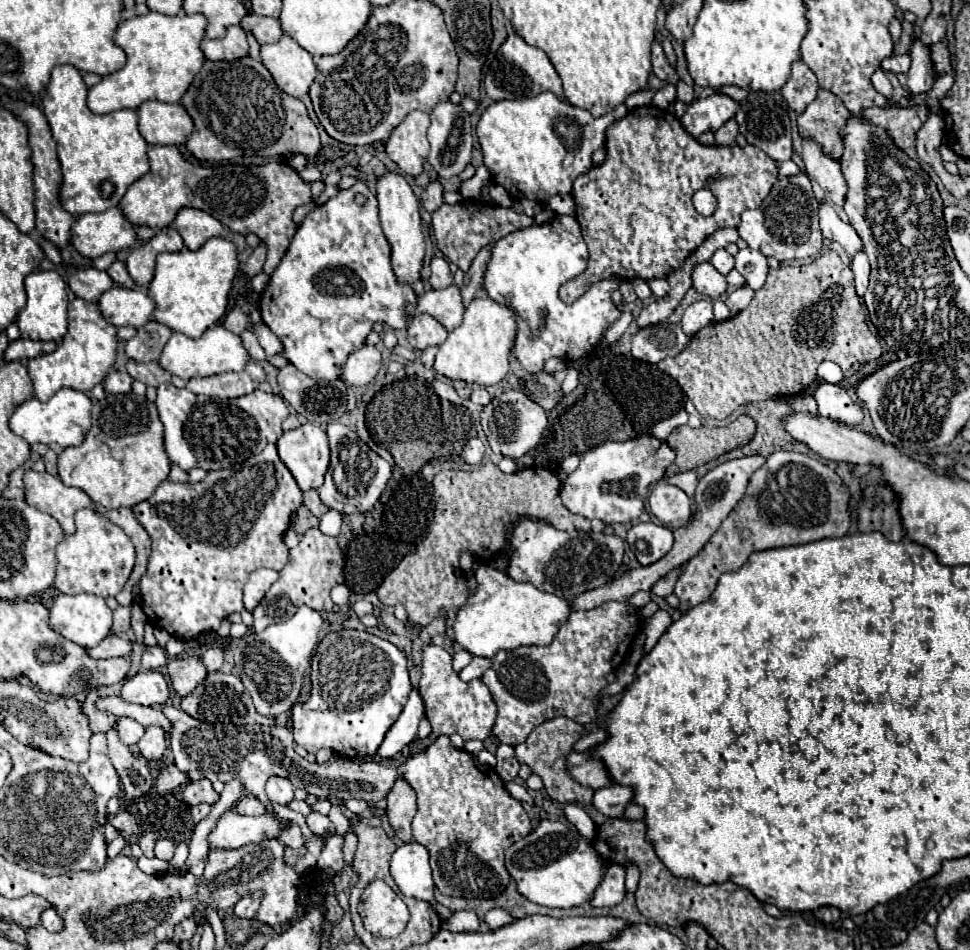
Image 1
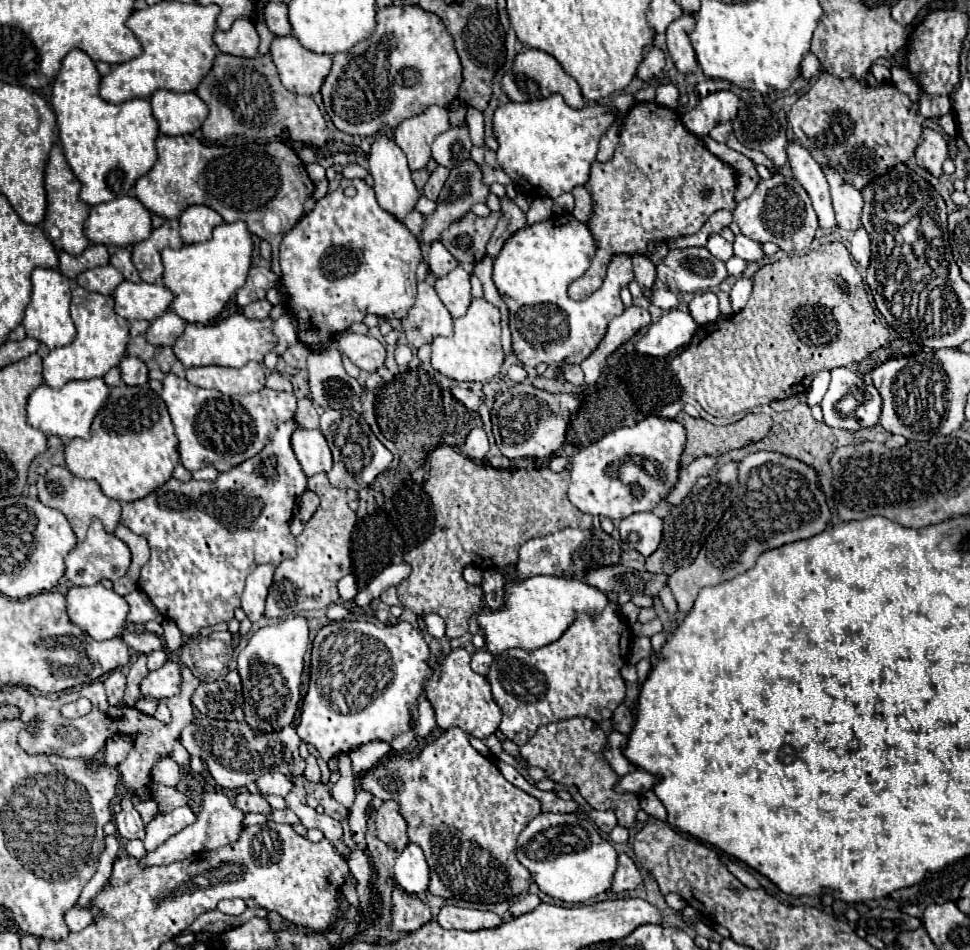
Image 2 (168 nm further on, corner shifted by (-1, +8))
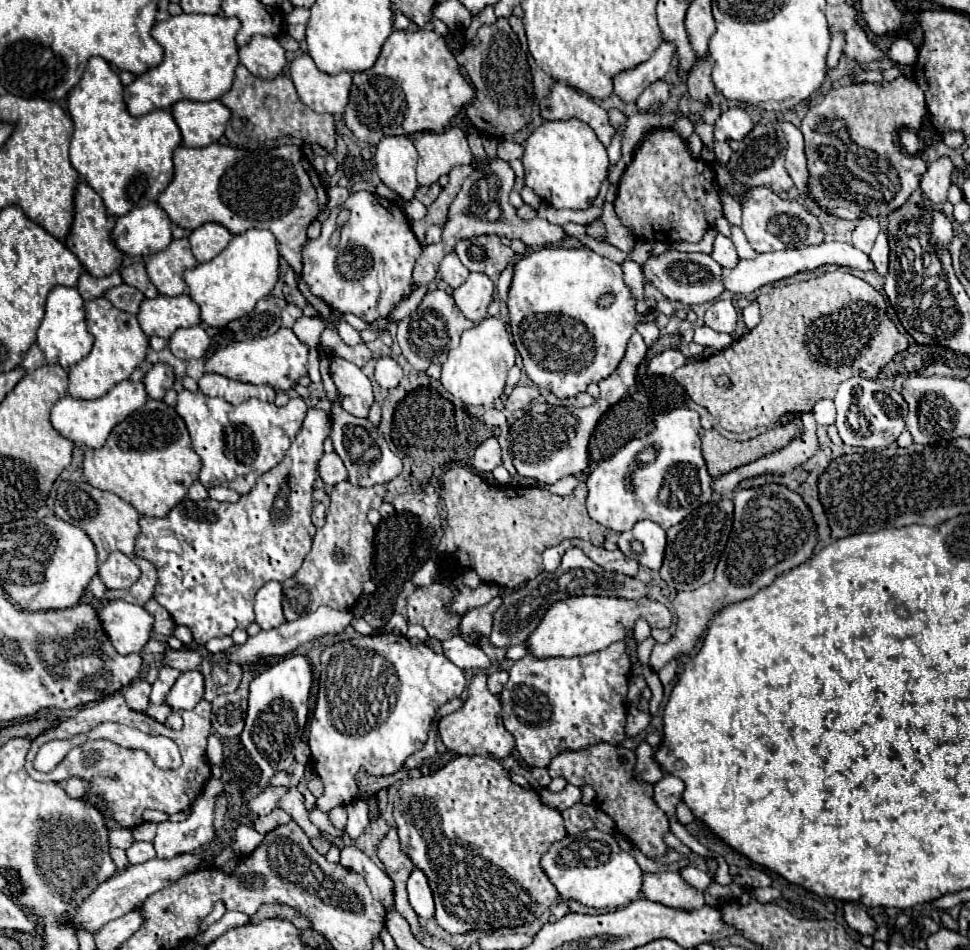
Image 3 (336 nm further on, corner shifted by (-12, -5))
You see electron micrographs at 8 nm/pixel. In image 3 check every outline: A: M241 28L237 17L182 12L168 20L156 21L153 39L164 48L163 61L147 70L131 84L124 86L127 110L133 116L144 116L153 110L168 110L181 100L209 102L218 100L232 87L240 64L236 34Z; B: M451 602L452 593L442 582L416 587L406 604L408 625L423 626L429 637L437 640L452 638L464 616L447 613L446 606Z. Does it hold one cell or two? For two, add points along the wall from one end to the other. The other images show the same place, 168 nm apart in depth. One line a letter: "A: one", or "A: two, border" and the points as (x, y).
A: one
B: one

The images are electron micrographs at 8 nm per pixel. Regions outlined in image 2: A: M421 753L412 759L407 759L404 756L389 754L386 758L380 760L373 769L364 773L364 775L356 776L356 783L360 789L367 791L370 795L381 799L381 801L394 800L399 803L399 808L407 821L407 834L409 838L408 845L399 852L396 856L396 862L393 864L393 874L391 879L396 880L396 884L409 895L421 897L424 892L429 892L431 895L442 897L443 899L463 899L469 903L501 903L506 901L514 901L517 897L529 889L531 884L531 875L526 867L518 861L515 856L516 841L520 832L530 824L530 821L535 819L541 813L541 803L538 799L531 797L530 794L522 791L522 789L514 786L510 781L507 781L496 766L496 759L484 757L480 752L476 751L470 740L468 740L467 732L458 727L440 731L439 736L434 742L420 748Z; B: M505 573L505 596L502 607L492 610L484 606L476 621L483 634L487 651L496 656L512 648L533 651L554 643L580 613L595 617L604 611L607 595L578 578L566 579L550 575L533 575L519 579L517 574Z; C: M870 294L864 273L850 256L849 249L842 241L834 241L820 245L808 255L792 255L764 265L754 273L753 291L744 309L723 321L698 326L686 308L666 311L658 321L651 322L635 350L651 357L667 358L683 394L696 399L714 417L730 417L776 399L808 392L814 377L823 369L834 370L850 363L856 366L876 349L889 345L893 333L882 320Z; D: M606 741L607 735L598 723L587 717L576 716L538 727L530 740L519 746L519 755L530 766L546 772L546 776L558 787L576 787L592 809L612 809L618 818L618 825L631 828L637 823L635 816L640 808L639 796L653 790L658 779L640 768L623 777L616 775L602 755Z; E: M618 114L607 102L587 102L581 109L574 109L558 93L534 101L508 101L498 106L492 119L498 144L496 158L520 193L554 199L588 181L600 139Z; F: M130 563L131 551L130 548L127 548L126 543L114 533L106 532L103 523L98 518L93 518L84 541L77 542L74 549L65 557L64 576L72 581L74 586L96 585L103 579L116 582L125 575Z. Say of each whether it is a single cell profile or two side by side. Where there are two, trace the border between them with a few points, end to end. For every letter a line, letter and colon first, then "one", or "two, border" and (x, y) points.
A: two, border (409, 842), (414, 842), (421, 849), (425, 857), (429, 869), (427, 891)
B: one
C: two, border (699, 326), (689, 343), (667, 358)
D: two, border (620, 777), (614, 785), (618, 792), (634, 792), (639, 795)
E: one
F: one

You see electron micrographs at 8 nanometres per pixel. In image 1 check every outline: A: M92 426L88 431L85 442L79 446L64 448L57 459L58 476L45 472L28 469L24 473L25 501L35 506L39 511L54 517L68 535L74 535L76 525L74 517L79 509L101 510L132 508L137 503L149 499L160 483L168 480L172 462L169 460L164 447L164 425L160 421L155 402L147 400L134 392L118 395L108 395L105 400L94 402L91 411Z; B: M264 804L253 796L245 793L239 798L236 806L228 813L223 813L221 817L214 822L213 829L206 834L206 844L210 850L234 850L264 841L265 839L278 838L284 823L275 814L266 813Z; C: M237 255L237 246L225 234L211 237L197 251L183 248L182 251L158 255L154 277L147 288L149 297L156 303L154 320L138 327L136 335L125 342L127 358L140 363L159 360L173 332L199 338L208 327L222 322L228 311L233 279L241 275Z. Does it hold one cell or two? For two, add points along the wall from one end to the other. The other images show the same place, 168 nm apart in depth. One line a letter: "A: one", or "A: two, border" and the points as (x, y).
A: two, border (58, 475), (67, 485), (82, 488), (99, 509)
B: two, border (233, 808), (241, 814), (259, 815), (265, 812)
C: two, border (153, 320), (166, 324), (174, 331)

